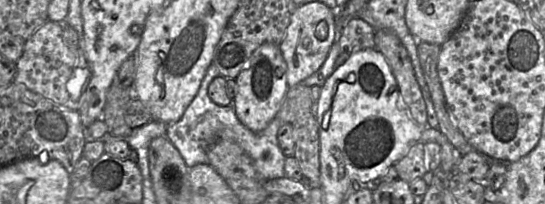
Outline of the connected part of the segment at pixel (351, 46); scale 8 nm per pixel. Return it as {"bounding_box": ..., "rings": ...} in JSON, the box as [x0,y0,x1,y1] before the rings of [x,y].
{"bounding_box":[338,18,375,56],"rings":[[[353,18],[343,27],[338,37],[341,53],[348,56],[354,53],[373,49],[375,30],[367,22],[359,18]]]}

